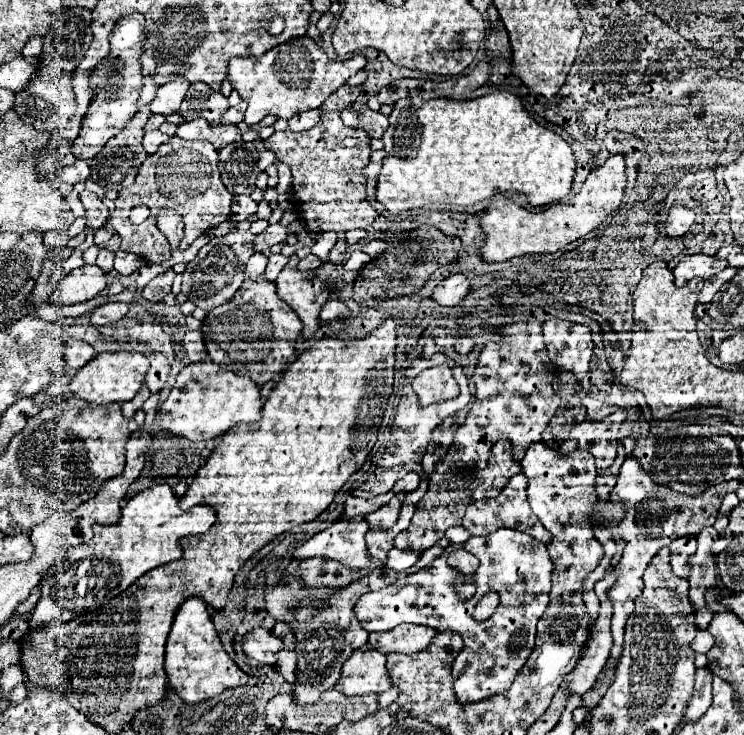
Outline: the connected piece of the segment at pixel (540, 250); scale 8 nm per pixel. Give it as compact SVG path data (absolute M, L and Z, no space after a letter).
M616 154L606 160L598 170L592 170L578 194L570 198L568 204L552 204L542 210L520 208L514 198L498 196L480 216L480 228L486 232L486 244L480 248L480 256L486 262L506 262L514 256L526 254L554 254L566 244L584 238L596 230L604 220L608 220L620 208L617 192L624 192L627 184L624 156Z

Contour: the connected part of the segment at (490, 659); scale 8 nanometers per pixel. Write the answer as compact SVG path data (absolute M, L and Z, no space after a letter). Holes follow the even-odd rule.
M500 528L488 536L470 538L470 546L472 554L480 554L480 568L474 574L474 584L478 590L470 600L458 600L454 584L462 576L446 566L446 556L440 556L424 570L408 574L388 588L360 596L354 608L366 632L386 632L402 622L424 624L438 632L458 632L464 640L464 650L454 662L452 676L460 704L480 702L486 696L494 696L510 688L516 672L522 668L534 648L536 616L542 616L544 608L549 605L554 570L546 546L518 530ZM488 592L496 592L500 596L500 606L492 618L486 622L476 622L472 618L474 606Z

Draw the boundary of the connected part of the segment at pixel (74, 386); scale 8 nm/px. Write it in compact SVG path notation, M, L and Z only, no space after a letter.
M104 352L92 358L70 382L70 392L92 404L110 404L110 402L128 402L136 396L144 384L144 376L150 368L150 362L140 352Z

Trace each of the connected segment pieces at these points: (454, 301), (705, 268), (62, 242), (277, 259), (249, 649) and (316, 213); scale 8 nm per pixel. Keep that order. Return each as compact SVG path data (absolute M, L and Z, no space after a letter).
M454 274L454 276L442 280L434 288L432 300L438 302L440 306L458 306L468 292L470 292L468 278L464 274Z
M694 254L694 256L684 256L678 266L672 270L674 274L674 284L678 288L686 286L692 278L702 278L710 280L718 272L722 272L728 264L724 260L718 260L714 256L704 256L704 254Z
M46 232L44 234L44 246L48 248L48 250L56 250L56 248L64 248L66 244L68 244L68 234L66 232Z
M272 254L272 256L268 258L268 266L266 266L264 278L266 278L268 282L274 282L286 264L288 264L288 258L286 258L286 256L282 256L282 254Z
M256 628L256 630L246 634L242 648L250 658L254 658L262 664L274 666L276 664L276 652L280 652L284 648L284 644L282 644L282 638L274 636L270 630Z
M342 86L336 90L336 94L326 98L326 102L320 106L322 118L314 128L310 128L306 132L282 130L282 132L274 132L268 140L264 140L264 146L276 154L276 162L284 162L284 164L292 166L292 202L298 204L298 208L302 204L302 208L298 210L298 212L302 212L300 220L304 220L304 224L310 232L330 232L330 230L348 232L352 228L366 230L376 220L376 212L368 204L368 196L366 196L366 178L362 176L362 168L368 166L370 154L372 154L370 136L366 130L344 126L340 120L340 112L344 110L342 106L356 102L360 92L362 92L360 86Z

